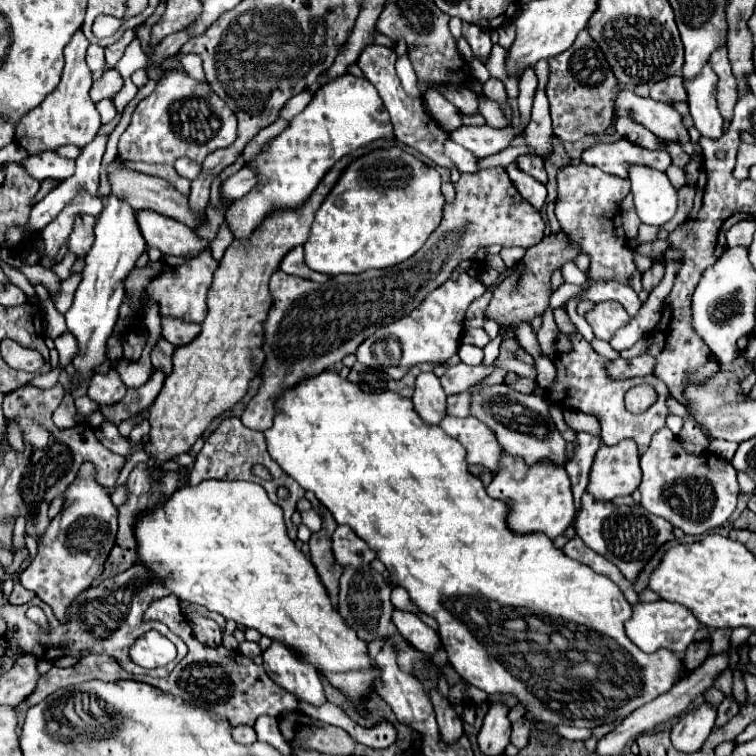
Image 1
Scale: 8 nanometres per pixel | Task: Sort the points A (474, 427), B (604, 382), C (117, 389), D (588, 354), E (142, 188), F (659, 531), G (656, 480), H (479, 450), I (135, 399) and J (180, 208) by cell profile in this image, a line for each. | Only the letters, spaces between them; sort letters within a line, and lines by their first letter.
A H
B D
C
E J
F
G
I

